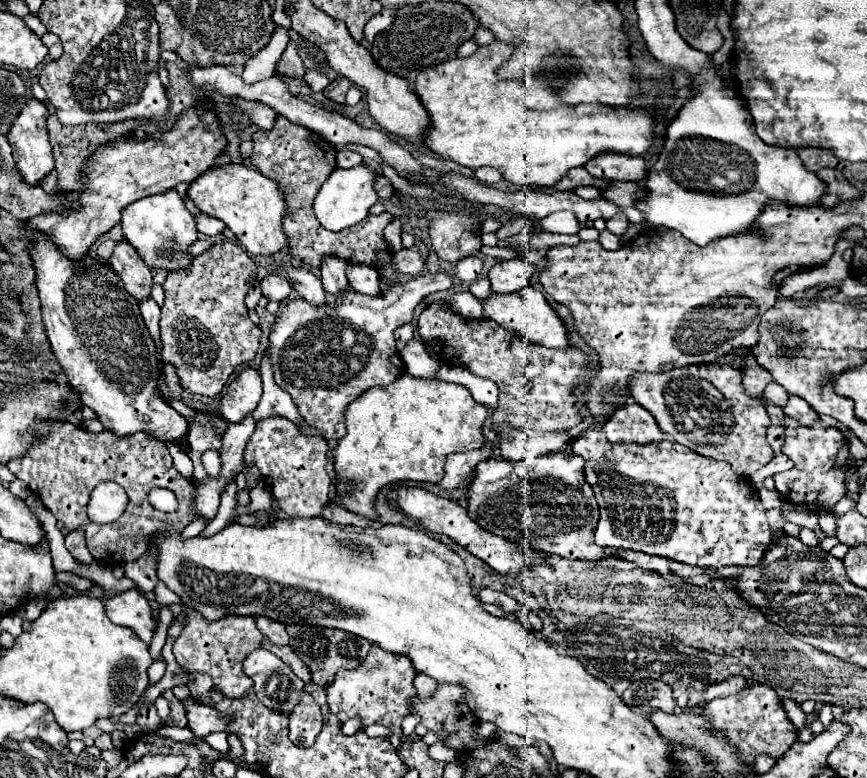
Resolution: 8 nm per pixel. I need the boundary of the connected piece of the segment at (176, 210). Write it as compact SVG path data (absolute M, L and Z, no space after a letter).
M175 190L147 196L125 206L121 228L125 240L135 248L135 252L149 268L163 268L165 272L187 272L187 268L191 266L193 256L187 248L199 240L199 232L195 228L195 218L185 208L185 202Z

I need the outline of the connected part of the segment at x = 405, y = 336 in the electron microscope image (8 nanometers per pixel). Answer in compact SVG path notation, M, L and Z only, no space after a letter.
M405 324L405 326L399 326L397 330L395 330L395 340L397 340L397 348L399 350L403 350L403 346L413 338L413 332L415 332L415 328L413 328L413 324Z

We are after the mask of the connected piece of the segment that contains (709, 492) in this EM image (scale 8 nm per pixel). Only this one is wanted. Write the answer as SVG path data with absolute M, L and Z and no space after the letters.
M593 428L581 432L571 444L571 450L585 460L585 478L591 484L601 510L601 520L595 530L595 542L599 546L639 550L691 566L721 568L757 566L773 540L757 490L745 476L737 476L727 462L699 456L671 440L609 444L605 432Z

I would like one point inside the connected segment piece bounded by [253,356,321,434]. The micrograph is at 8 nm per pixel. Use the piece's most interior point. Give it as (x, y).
(274, 402)

